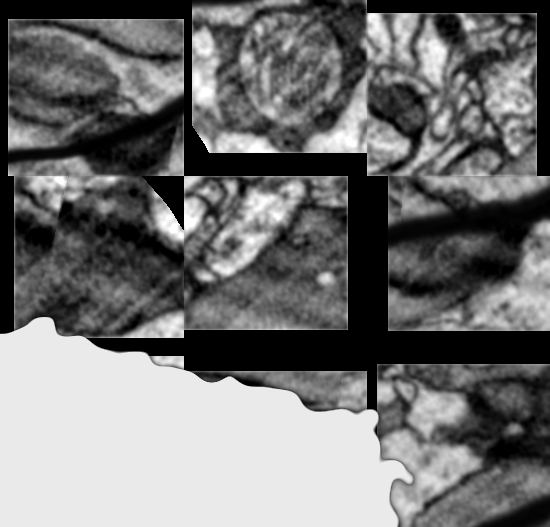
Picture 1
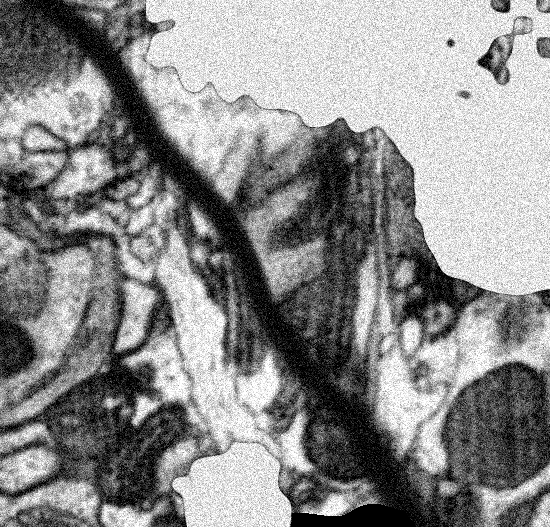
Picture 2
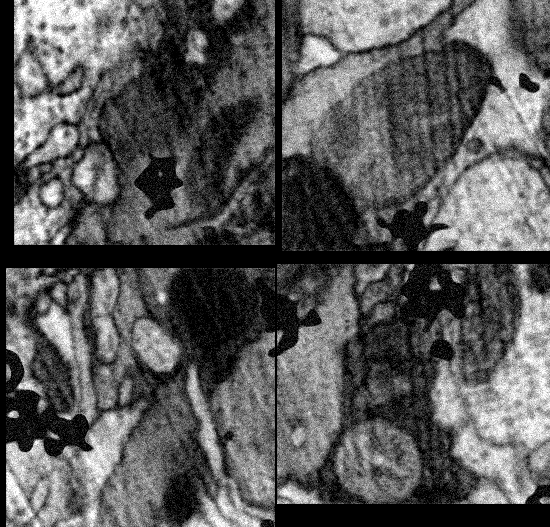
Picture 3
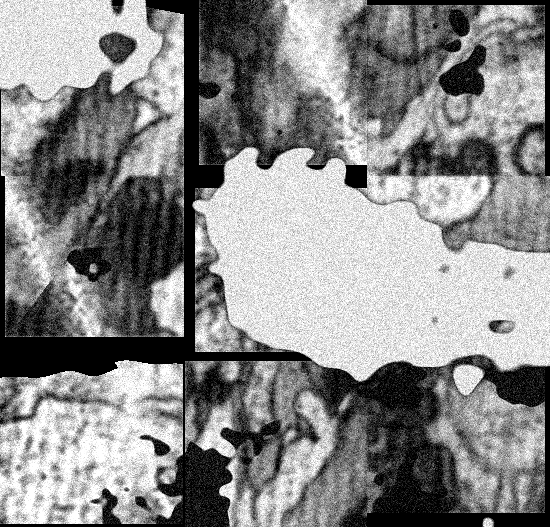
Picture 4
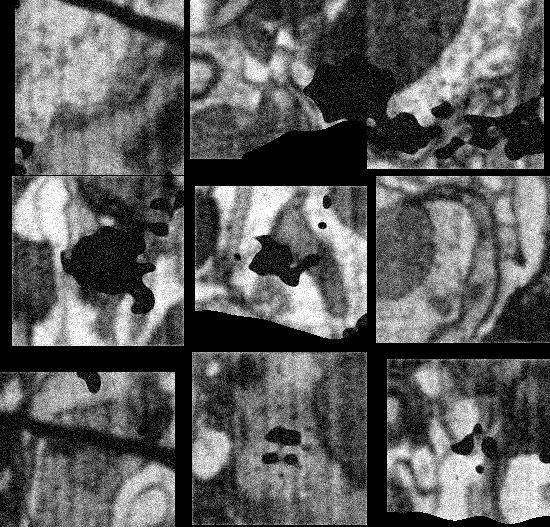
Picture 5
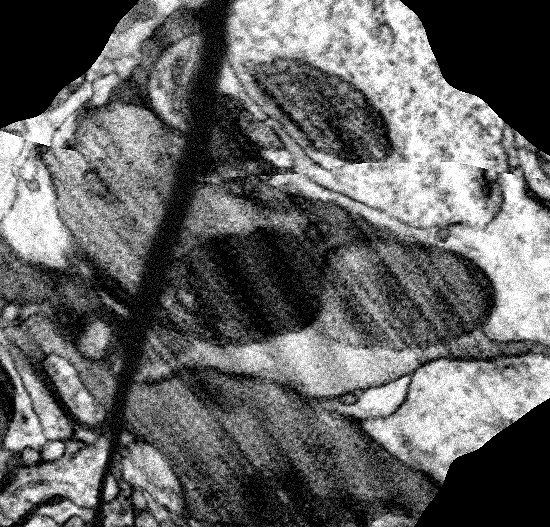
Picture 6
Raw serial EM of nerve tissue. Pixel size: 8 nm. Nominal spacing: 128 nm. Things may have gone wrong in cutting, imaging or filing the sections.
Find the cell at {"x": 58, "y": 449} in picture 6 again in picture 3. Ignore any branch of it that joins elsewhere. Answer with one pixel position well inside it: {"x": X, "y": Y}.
{"x": 59, "y": 293}

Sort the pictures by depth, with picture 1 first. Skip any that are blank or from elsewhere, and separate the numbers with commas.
1, 6, 3, 4, 5, 2

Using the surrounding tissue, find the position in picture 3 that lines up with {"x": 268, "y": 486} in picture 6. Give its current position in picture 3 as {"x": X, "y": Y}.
{"x": 180, "y": 64}

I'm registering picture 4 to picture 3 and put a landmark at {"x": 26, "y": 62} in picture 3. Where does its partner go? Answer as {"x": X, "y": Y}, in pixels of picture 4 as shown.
{"x": 32, "y": 487}

